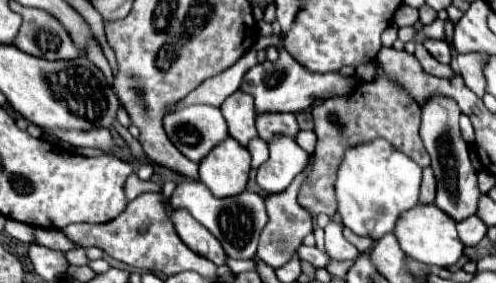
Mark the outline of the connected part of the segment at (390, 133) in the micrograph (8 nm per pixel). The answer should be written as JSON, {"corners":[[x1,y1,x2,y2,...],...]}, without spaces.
{"corners":[[374,60,374,68,376,68,374,80,360,82,350,94,328,98,312,108,314,132,318,136,318,144,312,154,314,170,308,182,304,182,298,192,298,202,312,214,328,214,328,216,336,214,338,210,336,194,334,194,336,170,348,148,372,142,374,138,386,138,396,150,414,158,418,166,422,168,430,166,430,156,418,136,418,126,420,126,418,104,414,102,414,98,410,98,410,94,406,94,406,90,396,80,390,80,390,76,384,72,378,60]]}

